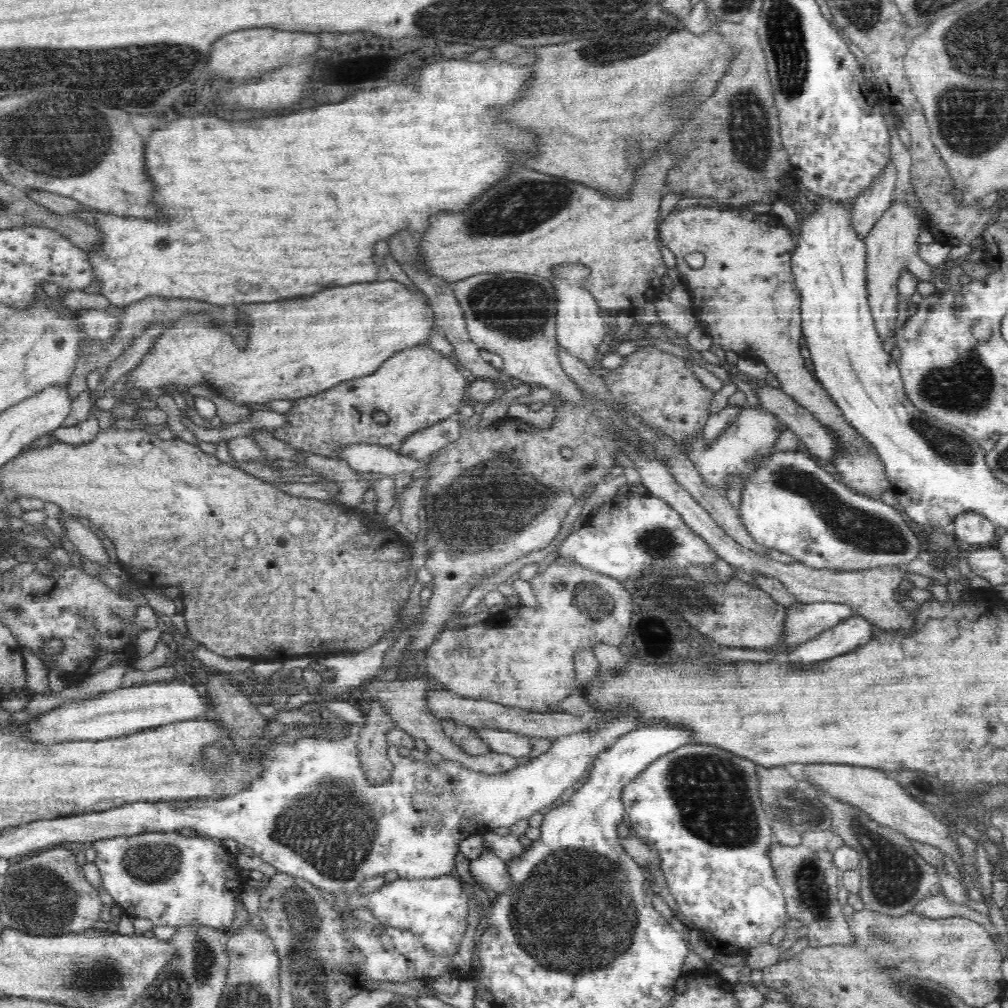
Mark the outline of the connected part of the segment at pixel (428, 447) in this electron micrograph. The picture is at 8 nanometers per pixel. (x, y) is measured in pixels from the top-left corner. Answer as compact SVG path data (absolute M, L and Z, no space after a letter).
M449 417L422 431L415 432L403 443L400 453L419 461L440 451L450 442L458 440L459 436L460 420L456 417Z

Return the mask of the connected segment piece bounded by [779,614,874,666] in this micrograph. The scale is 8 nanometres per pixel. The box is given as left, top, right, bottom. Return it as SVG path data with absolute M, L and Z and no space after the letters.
M854 614L851 619L798 645L779 659L796 666L825 662L868 645L874 636L872 629L873 625L866 618Z

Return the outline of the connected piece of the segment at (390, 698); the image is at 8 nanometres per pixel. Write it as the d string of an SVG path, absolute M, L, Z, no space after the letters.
M429 676L416 678L416 680L408 681L390 681L382 682L377 678L368 685L354 691L354 696L368 696L370 700L378 701L384 705L384 709L388 711L388 715L394 719L396 728L405 730L414 738L420 738L428 745L428 749L442 755L448 761L456 762L464 768L469 768L474 772L483 772L484 774L502 774L502 772L510 772L512 768L518 766L518 760L508 754L494 753L484 754L482 756L472 756L461 750L457 744L454 744L446 733L438 717L434 716L426 705L426 698L429 696L432 679Z

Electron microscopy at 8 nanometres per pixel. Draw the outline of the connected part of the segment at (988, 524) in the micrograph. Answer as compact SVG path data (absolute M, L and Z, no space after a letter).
M966 512L956 516L952 528L958 540L967 546L993 544L995 524L978 512Z

